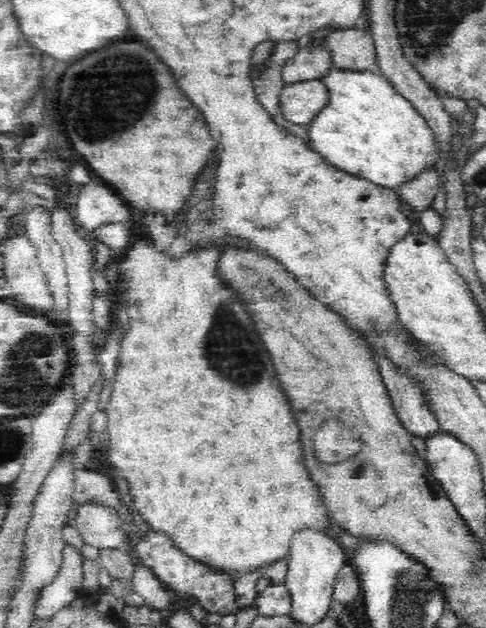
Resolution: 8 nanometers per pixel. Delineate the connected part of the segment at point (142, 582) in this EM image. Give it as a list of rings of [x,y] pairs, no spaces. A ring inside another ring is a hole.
[[[133,564],[130,580],[132,580],[133,592],[142,596],[148,607],[166,611],[169,603],[178,601],[178,595],[169,592],[152,570],[144,564]]]

